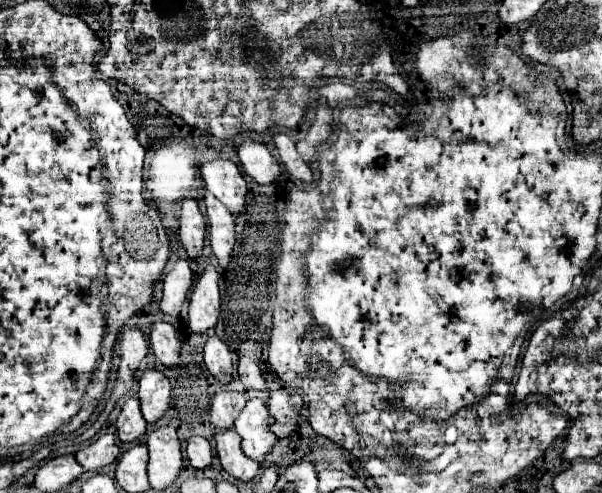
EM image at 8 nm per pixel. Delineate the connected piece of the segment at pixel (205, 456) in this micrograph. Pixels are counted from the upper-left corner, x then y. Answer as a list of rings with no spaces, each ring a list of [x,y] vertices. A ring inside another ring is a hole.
[[[191,436],[187,440],[187,458],[189,458],[191,466],[197,470],[209,468],[211,460],[213,460],[213,452],[211,452],[209,442],[203,436]]]

